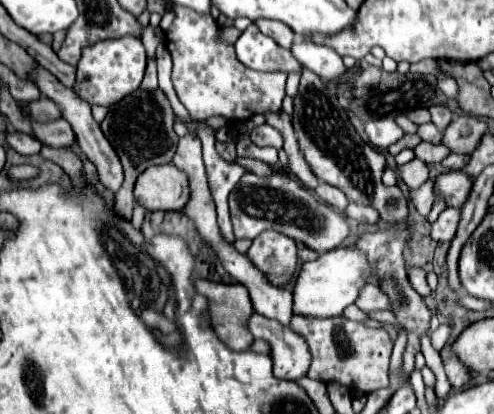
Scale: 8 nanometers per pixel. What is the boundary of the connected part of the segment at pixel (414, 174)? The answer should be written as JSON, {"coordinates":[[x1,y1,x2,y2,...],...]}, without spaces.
{"coordinates":[[412,159,410,163,398,167,398,177,408,185,408,187,416,187,422,185,424,181,428,181,428,165,420,159]]}

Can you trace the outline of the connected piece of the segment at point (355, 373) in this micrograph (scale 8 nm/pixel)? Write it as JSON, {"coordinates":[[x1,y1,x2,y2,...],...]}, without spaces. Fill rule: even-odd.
{"coordinates":[[294,315,292,329,296,329,306,339,312,353,312,365,306,377,318,381,338,381,350,391,364,391,364,393,372,393,388,385,386,369,390,365,394,339,384,327,372,329,362,323,350,321,344,315,336,315,332,319]]}

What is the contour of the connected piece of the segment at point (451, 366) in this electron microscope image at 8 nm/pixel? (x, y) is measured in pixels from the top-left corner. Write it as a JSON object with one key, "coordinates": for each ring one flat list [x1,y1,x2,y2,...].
{"coordinates":[[454,353,444,359,444,369,446,369,446,375,448,375,452,389,462,389,472,379,472,371]]}

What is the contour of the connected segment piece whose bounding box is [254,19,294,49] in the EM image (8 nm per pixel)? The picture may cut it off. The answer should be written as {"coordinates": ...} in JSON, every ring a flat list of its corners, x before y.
{"coordinates":[[256,19,254,25,268,37,272,37,280,47,290,49,292,41,294,41,294,33,292,29,288,29,288,25,280,23,280,21,270,21,270,19]]}

